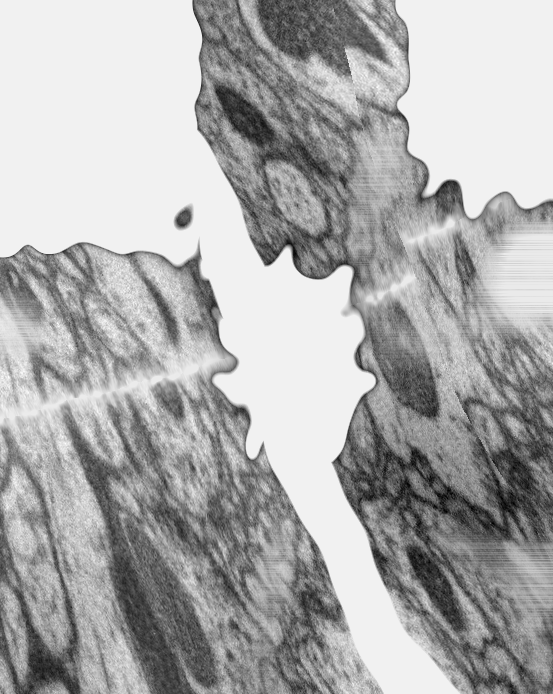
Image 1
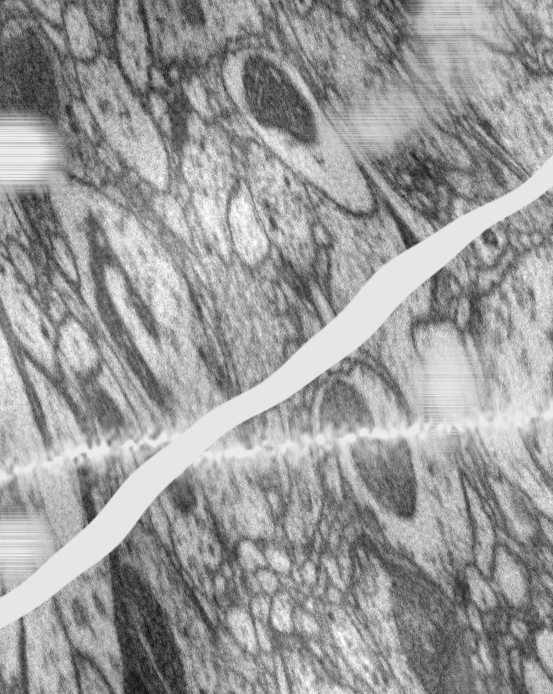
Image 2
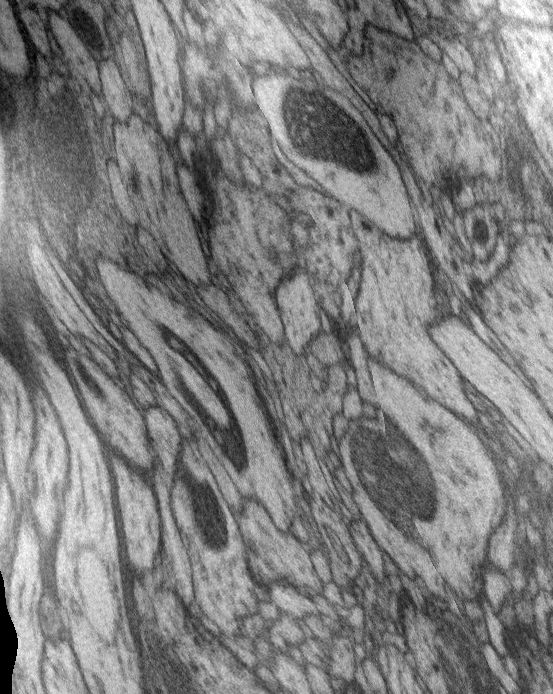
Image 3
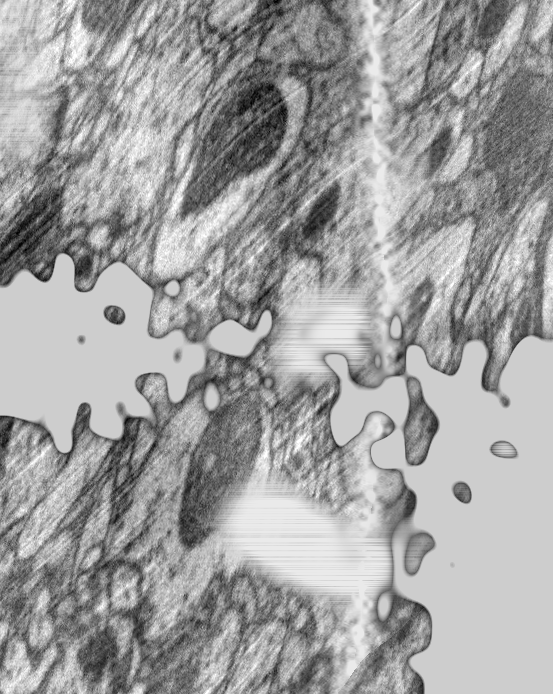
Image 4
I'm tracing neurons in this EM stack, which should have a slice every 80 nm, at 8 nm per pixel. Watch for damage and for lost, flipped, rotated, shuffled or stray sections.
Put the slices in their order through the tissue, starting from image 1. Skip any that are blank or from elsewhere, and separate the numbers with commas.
1, 4, 3, 2

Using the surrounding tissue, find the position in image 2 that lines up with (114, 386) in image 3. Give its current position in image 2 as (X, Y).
(27, 290)

